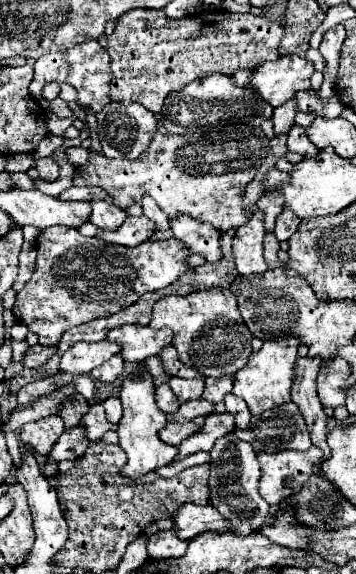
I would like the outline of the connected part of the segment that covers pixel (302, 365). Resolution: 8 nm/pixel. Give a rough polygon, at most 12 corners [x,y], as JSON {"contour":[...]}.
{"contour":[[300,357],[292,401],[308,425],[310,439],[326,445],[328,415],[316,393],[320,361]]}

